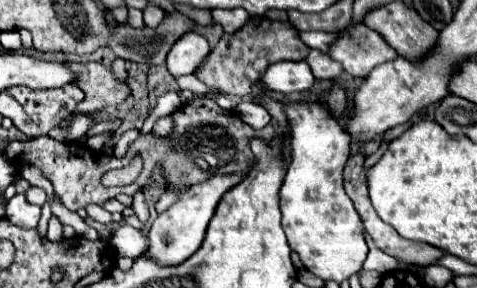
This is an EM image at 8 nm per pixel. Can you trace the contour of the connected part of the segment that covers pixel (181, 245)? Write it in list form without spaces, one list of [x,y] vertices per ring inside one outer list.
[[[246,174],[212,176],[212,180],[190,186],[164,214],[160,214],[154,220],[154,224],[148,232],[148,238],[150,238],[148,256],[156,258],[160,264],[166,264],[166,266],[174,266],[174,264],[180,264],[186,258],[190,258],[200,248],[204,234],[206,234],[206,228],[208,228],[208,222],[212,220],[222,196],[228,190],[232,190],[236,184],[240,184],[244,178],[246,178]]]

